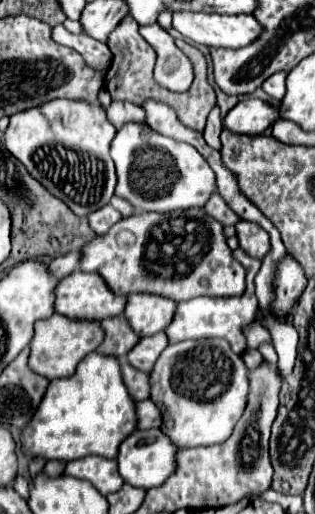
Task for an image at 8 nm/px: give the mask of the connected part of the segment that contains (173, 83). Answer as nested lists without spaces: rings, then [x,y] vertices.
[[[146,25],[140,27],[140,35],[154,47],[158,53],[154,79],[158,85],[164,85],[172,91],[186,91],[194,79],[192,63],[188,57],[176,47],[174,37],[162,29],[160,25]]]

